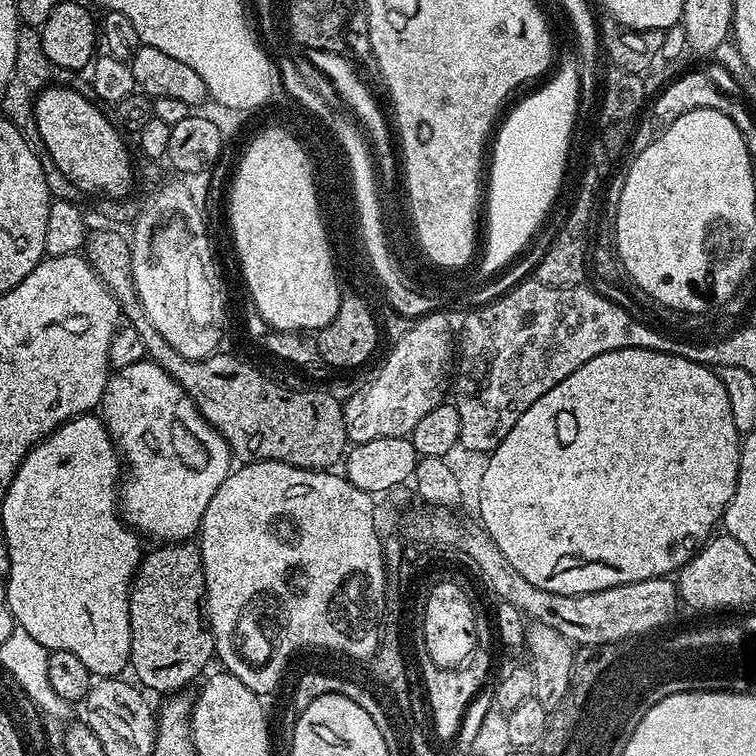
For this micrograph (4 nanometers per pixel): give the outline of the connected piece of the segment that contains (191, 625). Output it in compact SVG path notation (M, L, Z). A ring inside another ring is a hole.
M168 542L156 546L153 552L145 551L132 577L128 601L132 635L130 672L149 693L179 693L214 660L216 651L206 619L204 567L199 543Z

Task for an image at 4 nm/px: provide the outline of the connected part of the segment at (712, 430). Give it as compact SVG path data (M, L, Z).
M627 348L626 350L610 350L598 354L598 358L590 358L590 362L578 366L578 370L574 370L574 374L570 374L570 378L562 378L562 382L558 382L558 386L554 386L554 390L546 390L546 394L542 394L542 398L538 398L538 402L534 402L534 406L530 406L530 410L526 410L526 414L522 414L522 418L518 418L514 430L510 430L510 434L506 434L504 441L487 457L488 465L485 466L484 473L480 476L480 520L484 523L481 525L483 531L487 532L490 539L496 543L498 550L502 550L502 554L506 554L506 562L510 562L510 566L514 566L514 570L518 570L518 574L522 574L522 578L526 578L526 582L530 582L530 586L538 586L538 590L550 590L550 594L573 596L574 594L590 594L598 590L610 590L614 586L642 582L659 576L668 578L679 573L690 557L695 556L704 547L709 537L717 531L718 525L724 519L724 511L730 498L734 498L734 490L738 482L742 434L734 426L734 414L730 414L730 398L726 394L726 386L722 386L719 375L707 364L688 360L684 354L676 355L675 351L655 352L649 348Z

